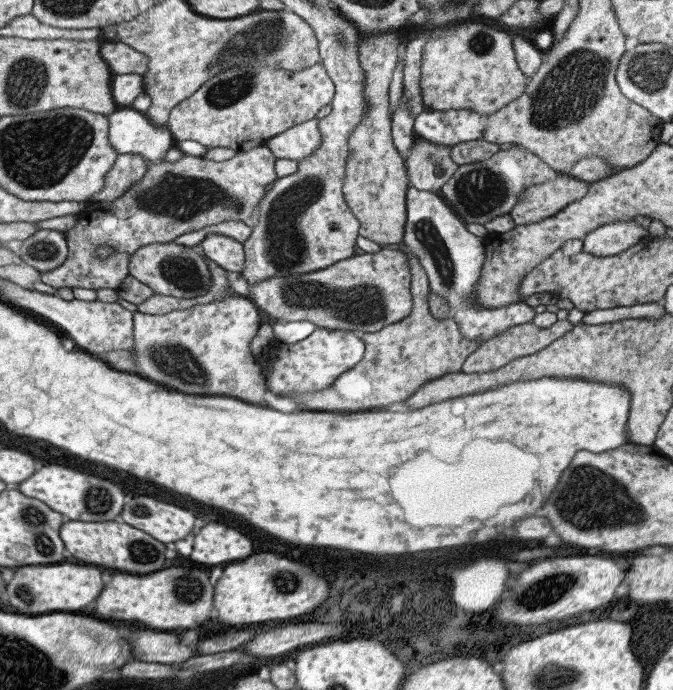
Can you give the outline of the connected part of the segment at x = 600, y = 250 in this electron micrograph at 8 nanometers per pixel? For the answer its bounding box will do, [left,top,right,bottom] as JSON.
[582,220,648,257]

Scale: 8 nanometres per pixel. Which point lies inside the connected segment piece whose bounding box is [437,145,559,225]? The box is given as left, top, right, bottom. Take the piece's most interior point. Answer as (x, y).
(478, 192)

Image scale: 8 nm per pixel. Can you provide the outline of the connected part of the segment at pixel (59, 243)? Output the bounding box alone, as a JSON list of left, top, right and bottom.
[18,229,67,273]

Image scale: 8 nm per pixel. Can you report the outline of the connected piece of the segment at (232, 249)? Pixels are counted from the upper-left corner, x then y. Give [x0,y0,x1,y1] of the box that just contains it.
[198,234,243,274]

